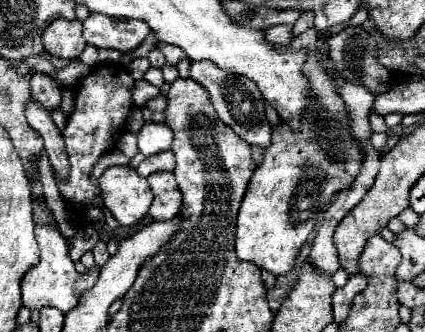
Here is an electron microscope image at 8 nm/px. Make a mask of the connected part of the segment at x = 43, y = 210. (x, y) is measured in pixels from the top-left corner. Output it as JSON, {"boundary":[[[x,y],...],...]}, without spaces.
{"boundary":[[[32,197],[32,211],[34,211],[34,231],[40,245],[40,261],[34,267],[30,267],[30,271],[22,279],[22,305],[28,309],[42,309],[48,305],[48,307],[60,309],[62,313],[68,313],[70,309],[76,307],[78,295],[94,285],[94,281],[98,279],[100,267],[94,265],[84,273],[76,273],[74,261],[68,255],[66,239],[62,237],[44,197]]]}

